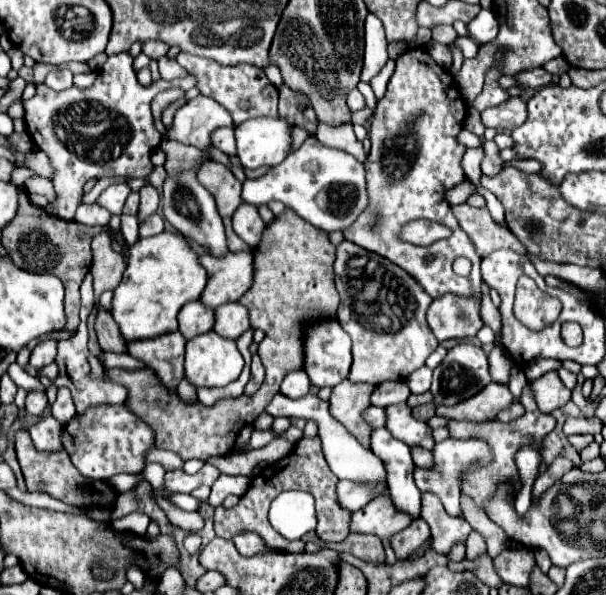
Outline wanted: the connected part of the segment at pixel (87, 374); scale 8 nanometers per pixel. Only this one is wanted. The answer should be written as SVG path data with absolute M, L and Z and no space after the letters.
M91 273L83 279L83 285L80 287L81 308L80 323L77 328L75 337L67 339L67 341L59 341L57 343L57 357L55 363L59 365L59 375L55 379L57 387L67 387L71 391L71 397L75 401L75 407L79 413L83 413L83 409L87 409L87 405L113 405L113 403L123 403L127 399L127 389L123 385L117 385L113 381L109 381L109 377L105 375L103 365L89 355L87 349L87 341L89 341L89 331L87 331L87 317L93 309L93 277Z

